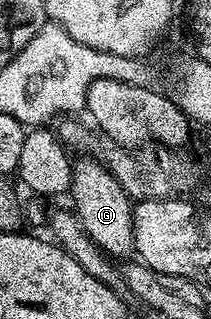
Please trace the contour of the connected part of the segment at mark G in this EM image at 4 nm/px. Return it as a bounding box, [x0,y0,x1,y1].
[71,157,136,257]

